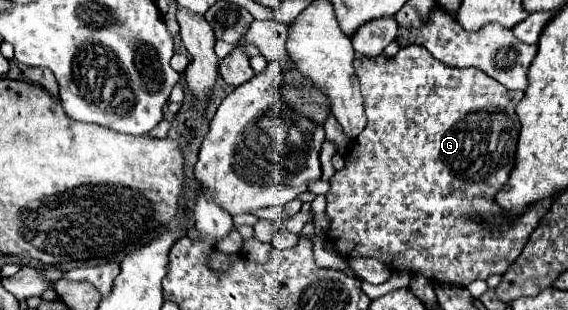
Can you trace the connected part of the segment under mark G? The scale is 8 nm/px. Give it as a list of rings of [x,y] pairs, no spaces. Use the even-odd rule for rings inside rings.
[[[416,43],[410,47],[400,47],[400,51],[394,57],[382,55],[382,59],[356,59],[354,61],[356,77],[360,81],[362,99],[364,99],[364,113],[368,117],[368,125],[358,135],[358,139],[350,141],[348,151],[344,153],[344,169],[336,171],[330,179],[330,191],[326,193],[326,217],[330,219],[330,225],[326,229],[326,239],[332,243],[334,253],[340,253],[342,257],[374,257],[380,263],[384,263],[390,269],[400,269],[396,273],[408,273],[408,275],[424,275],[432,283],[452,283],[452,285],[468,285],[474,279],[488,279],[494,273],[504,273],[510,263],[516,261],[516,257],[522,253],[522,247],[526,245],[526,239],[530,233],[538,227],[540,219],[548,213],[552,199],[544,199],[542,203],[534,203],[530,211],[524,211],[518,215],[518,219],[506,219],[506,211],[494,203],[494,195],[508,183],[512,167],[514,167],[514,155],[516,155],[516,143],[518,143],[518,115],[516,105],[518,97],[510,89],[502,87],[498,81],[490,79],[486,73],[468,67],[468,69],[450,69],[436,61],[426,47],[418,47]],[[472,213],[478,213],[482,221],[478,223]]]

